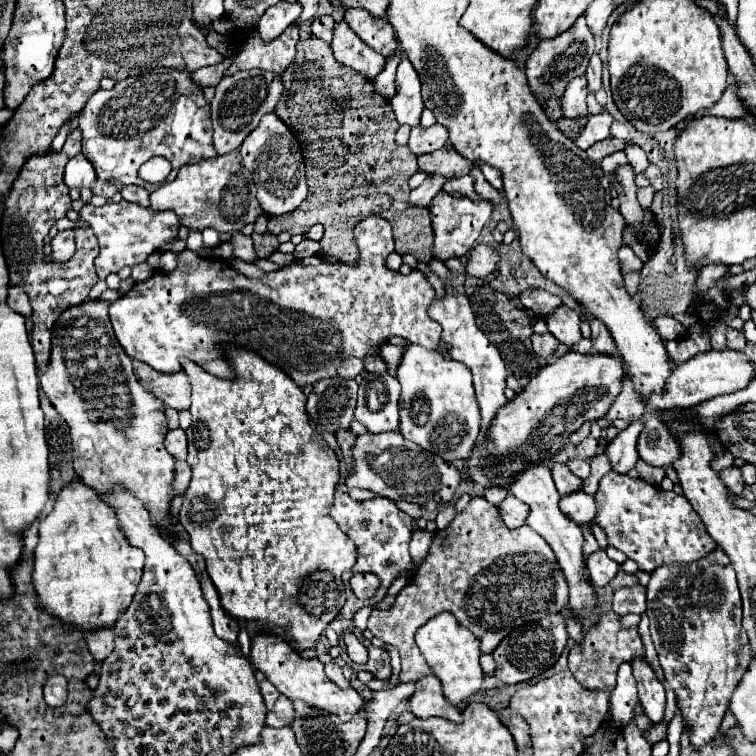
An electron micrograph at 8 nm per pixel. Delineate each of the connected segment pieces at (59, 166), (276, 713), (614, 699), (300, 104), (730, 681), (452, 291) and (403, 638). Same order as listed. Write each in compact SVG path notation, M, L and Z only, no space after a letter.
M71 130L65 146L59 152L49 150L47 154L35 154L31 156L21 172L17 174L9 196L5 196L5 212L1 216L1 246L3 256L7 260L9 268L9 284L19 286L27 292L29 298L33 298L33 330L31 330L31 346L37 360L37 374L41 376L49 366L51 356L51 328L59 314L63 314L67 308L83 304L89 298L91 288L99 280L95 274L93 260L99 254L97 238L91 230L75 228L75 244L77 250L71 260L67 262L45 262L43 246L49 230L53 224L57 224L59 218L65 218L71 210L71 198L69 188L63 182L63 170L65 164L81 152L81 130Z
M279 696L279 700L275 702L273 710L267 712L267 726L273 728L281 728L281 726L289 726L291 718L293 718L293 702L287 696Z
M623 662L619 666L617 672L617 686L611 692L611 706L609 706L609 714L613 718L613 722L617 722L617 726L625 726L629 722L629 718L633 716L633 708L637 704L637 684L631 672L631 664Z
M307 38L297 42L297 56L289 70L281 74L283 78L283 98L277 104L275 114L291 128L291 132L297 136L303 158L305 158L305 170L307 170L307 184L309 194L307 200L293 210L291 214L283 216L271 216L269 218L269 232L289 232L289 234L307 234L313 224L323 224L325 234L319 240L321 252L325 256L339 258L345 262L345 248L353 250L353 228L357 222L361 222L367 216L381 216L385 218L395 236L395 248L397 254L413 254L421 262L429 262L433 258L433 228L429 220L427 208L407 206L409 204L409 186L407 180L419 170L417 168L417 156L409 152L407 146L401 146L395 142L395 130L399 128L399 122L391 110L389 100L375 96L371 80L363 78L359 72L339 64L333 54L331 46L323 42L321 38Z
M715 548L699 562L659 566L651 574L647 586L647 616L651 620L651 638L665 672L665 682L677 696L679 712L689 732L689 742L695 748L705 746L711 742L711 738L717 736L719 724L729 706L729 698L751 662L749 640L741 626L741 596L735 580L735 570L727 554L721 548Z
M449 258L445 260L445 266L453 272L453 276L445 282L445 298L435 298L433 304L429 306L429 314L435 322L439 322L443 326L443 342L449 350L449 356L453 360L463 362L465 366L469 366L469 370L473 372L473 386L475 386L475 396L481 408L481 428L483 434L487 434L491 422L495 420L495 414L501 406L507 404L507 398L503 394L505 390L505 378L507 378L507 368L505 362L499 354L499 350L487 340L487 336L477 328L475 324L475 316L469 304L469 298L465 296L463 290L463 282L465 282L465 266L461 264L459 258Z
M471 496L467 508L455 516L455 520L445 528L437 530L433 544L423 558L423 562L415 568L417 578L413 576L407 586L397 594L395 602L387 610L371 610L367 628L373 636L381 638L383 642L395 646L401 654L401 682L415 682L429 674L427 662L423 660L413 636L421 624L427 622L427 618L433 618L445 610L449 610L461 626L471 630L481 640L481 652L491 654L499 642L515 628L523 626L525 622L535 622L537 618L543 618L547 614L561 612L569 598L567 582L559 570L559 564L555 560L555 554L551 552L549 544L533 532L529 526L521 526L515 530L509 530L501 514L495 506L491 506L483 496Z

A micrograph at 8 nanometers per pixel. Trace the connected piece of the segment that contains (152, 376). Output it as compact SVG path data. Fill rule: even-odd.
M133 360L133 370L139 380L139 384L155 394L159 400L163 400L167 406L181 410L189 406L189 380L187 374L175 372L175 374L165 374L157 372L151 366L145 366L145 362Z

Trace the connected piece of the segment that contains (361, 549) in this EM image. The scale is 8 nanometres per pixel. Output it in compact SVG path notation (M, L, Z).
M337 490L335 492L335 502L331 506L331 518L339 524L339 528L355 542L357 546L357 562L353 566L355 572L351 574L357 574L357 572L373 572L377 574L377 578L381 580L381 586L377 588L375 596L369 598L369 600L359 600L351 588L347 590L347 602L343 606L343 614L345 612L357 612L359 608L363 606L371 606L379 600L385 598L387 594L387 588L391 584L391 580L403 572L403 570L411 570L413 568L413 560L409 556L409 540L411 540L411 522L413 518L403 514L397 504L389 498L381 498L381 496L375 496L371 500L363 500L363 502L355 502L349 498L349 494Z

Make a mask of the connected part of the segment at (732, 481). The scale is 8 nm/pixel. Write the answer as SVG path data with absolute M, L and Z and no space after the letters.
M735 466L727 468L727 470L723 470L723 472L719 474L719 478L721 478L721 482L727 486L727 490L729 490L733 496L739 496L739 494L741 494L745 482L743 482L743 476L741 476L739 468L735 468Z

